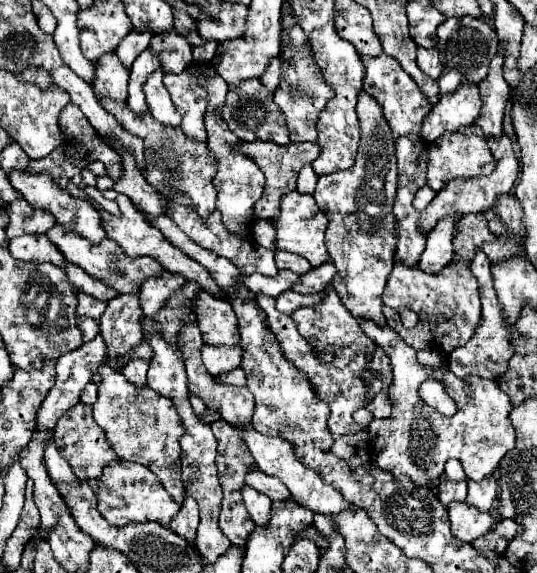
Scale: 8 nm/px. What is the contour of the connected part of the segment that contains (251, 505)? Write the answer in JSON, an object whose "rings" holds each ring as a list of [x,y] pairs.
{"rings":[[[250,486],[242,488],[242,498],[244,498],[246,510],[248,510],[250,518],[254,520],[254,524],[266,524],[266,518],[270,518],[272,500],[266,494],[258,494]]]}

